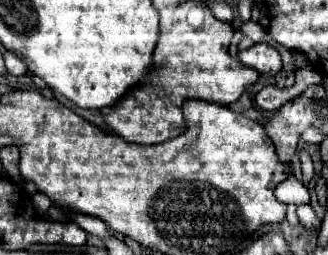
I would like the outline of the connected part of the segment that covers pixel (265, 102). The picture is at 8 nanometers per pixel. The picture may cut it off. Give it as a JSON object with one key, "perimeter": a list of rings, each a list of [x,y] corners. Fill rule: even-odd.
{"perimeter":[[[266,86],[258,92],[256,96],[256,104],[262,108],[262,110],[276,110],[280,108],[286,100],[290,98],[290,92],[288,90],[280,90],[276,86]]]}

